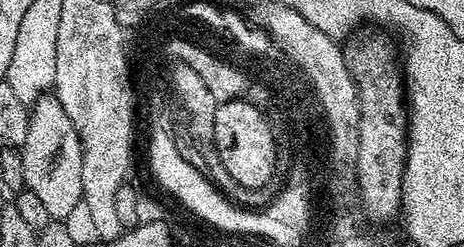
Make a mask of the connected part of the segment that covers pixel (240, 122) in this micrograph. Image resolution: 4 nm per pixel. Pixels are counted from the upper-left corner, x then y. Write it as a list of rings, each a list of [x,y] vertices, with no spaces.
[[[245,99],[218,102],[213,122],[213,143],[217,146],[223,169],[244,187],[263,187],[270,182],[277,167],[278,145],[272,141],[273,133],[262,108]]]

